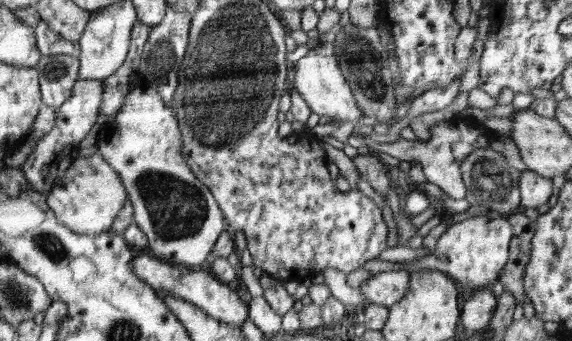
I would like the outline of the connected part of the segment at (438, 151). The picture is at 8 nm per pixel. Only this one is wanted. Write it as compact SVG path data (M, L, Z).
M456 116L448 121L436 123L430 128L430 138L426 141L400 139L392 143L378 143L369 135L357 134L357 136L366 143L371 151L381 151L386 155L396 157L400 162L415 161L422 165L426 182L440 187L441 191L451 199L465 199L466 185L463 183L460 163L471 151L478 148L490 148L490 141L499 133L490 130L485 122L476 120L474 116L470 118Z

